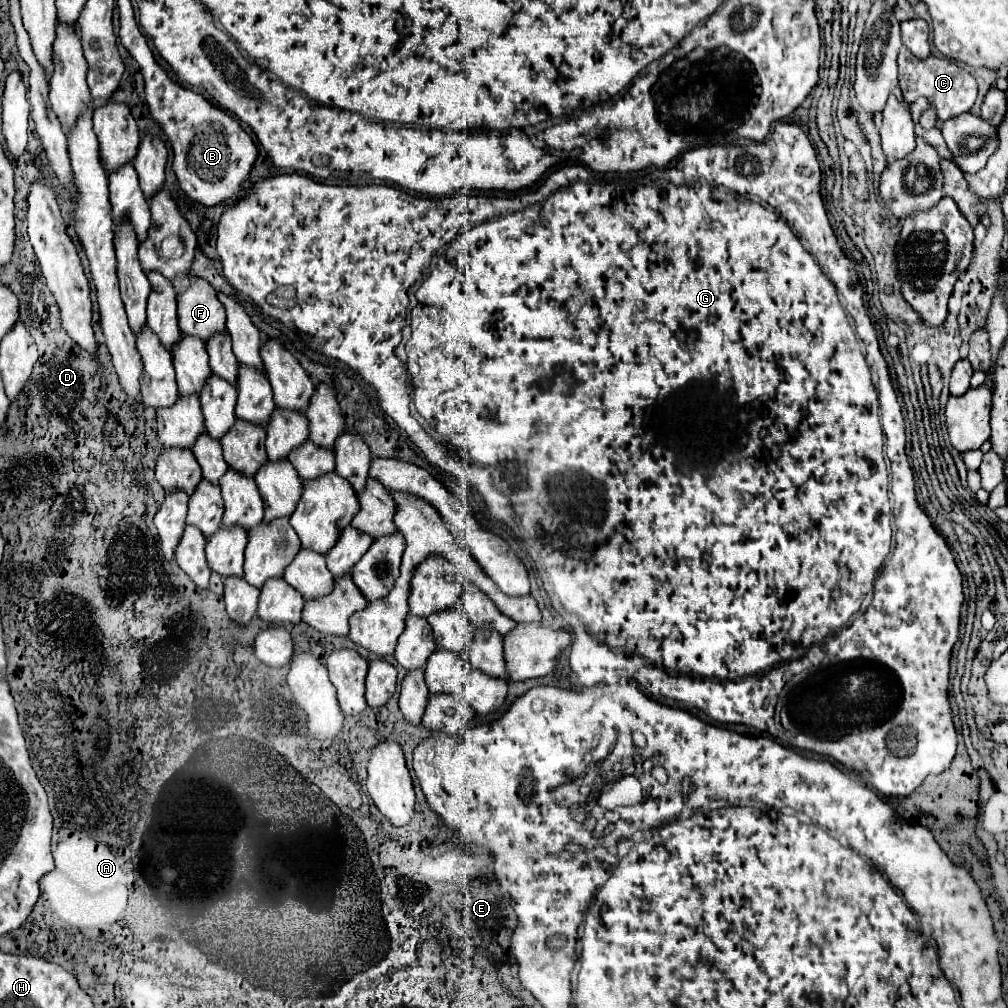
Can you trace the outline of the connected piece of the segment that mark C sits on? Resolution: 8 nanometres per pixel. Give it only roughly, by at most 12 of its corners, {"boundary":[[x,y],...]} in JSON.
{"boundary":[[900,50],[908,104],[928,98],[938,120],[976,102],[976,80],[942,56],[918,60]]}

